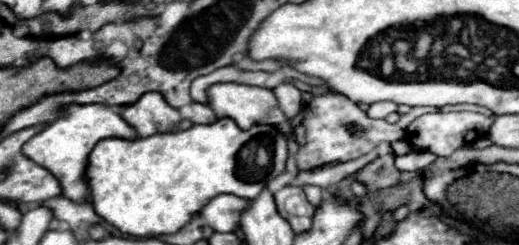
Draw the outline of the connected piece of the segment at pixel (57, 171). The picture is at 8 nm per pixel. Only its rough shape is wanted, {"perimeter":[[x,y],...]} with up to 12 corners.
{"perimeter":[[70,105],[24,145],[74,203],[92,147],[136,131],[106,105]]}

